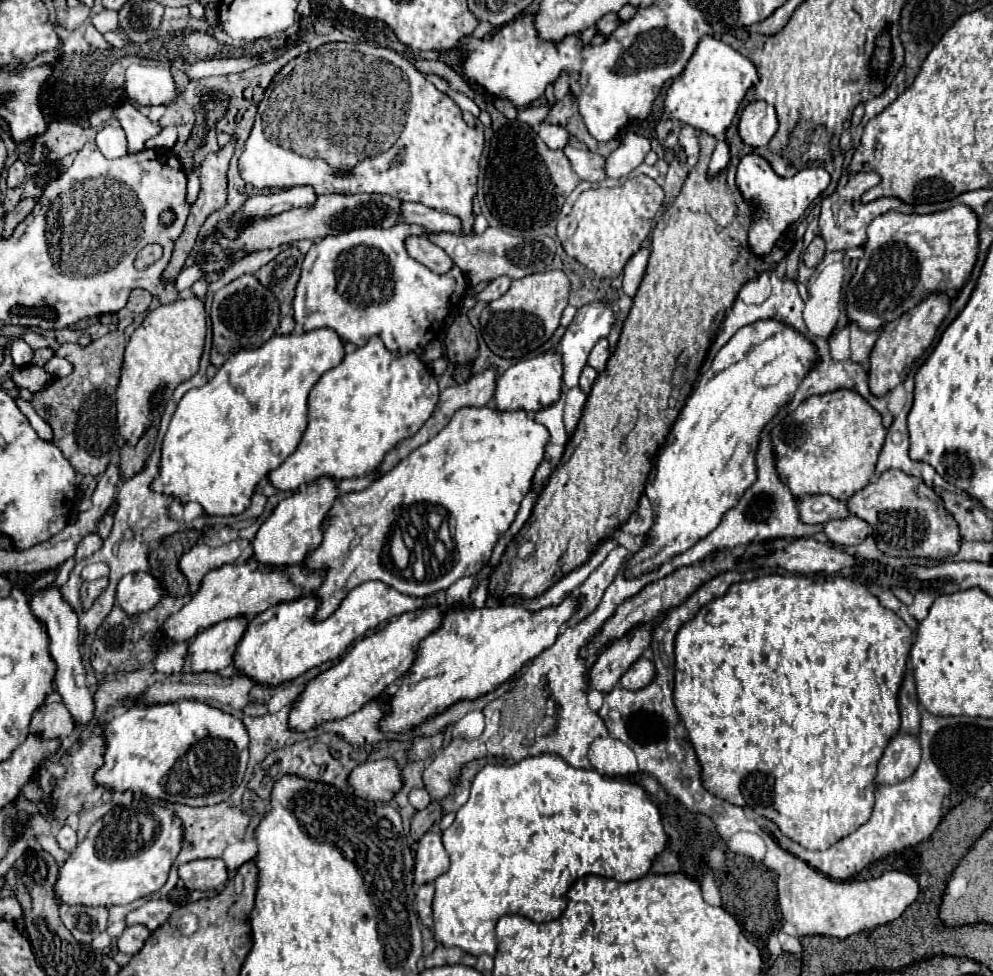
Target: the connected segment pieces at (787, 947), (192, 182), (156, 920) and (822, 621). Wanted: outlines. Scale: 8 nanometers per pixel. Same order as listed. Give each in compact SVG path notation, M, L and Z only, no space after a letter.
M782 934L782 950L784 952L790 952L790 954L800 954L802 952L802 946L800 946L800 938L798 936L786 936Z
M188 172L188 196L186 196L188 204L192 204L192 202L196 200L198 192L200 192L200 180L198 180L198 174L196 174L196 172Z
M168 898L150 900L126 916L126 926L142 924L150 932L154 932L158 926L162 926L166 922L166 918L172 914L172 910L174 910L174 904Z
M772 573L758 576L750 582L732 584L724 596L702 606L698 614L678 630L674 640L674 706L688 730L690 744L698 754L706 790L710 790L710 794L718 794L718 798L734 806L752 810L758 816L772 820L784 836L808 850L826 850L834 842L850 836L858 830L858 826L870 820L876 790L876 764L888 740L900 728L896 696L906 672L912 638L912 630L906 622L902 622L902 618L898 618L892 610L884 608L864 584L842 576L828 575L819 580L819 576L810 578L792 573Z

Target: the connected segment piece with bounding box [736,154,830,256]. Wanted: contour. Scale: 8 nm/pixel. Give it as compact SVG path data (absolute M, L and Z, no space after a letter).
M748 154L740 160L738 172L736 172L736 186L740 188L744 200L752 204L754 218L748 230L748 246L754 256L768 254L776 240L782 236L782 232L792 226L804 210L812 204L814 198L818 198L830 184L830 174L824 168L804 168L792 178L778 176L772 166L758 154Z

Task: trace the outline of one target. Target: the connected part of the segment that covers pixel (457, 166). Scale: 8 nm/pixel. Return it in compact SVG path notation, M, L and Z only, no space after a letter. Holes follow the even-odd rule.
M334 42L324 44L308 54L300 54L274 76L274 82L270 82L260 102L256 122L238 160L238 168L242 170L242 178L254 188L286 190L306 184L312 186L316 194L374 192L388 194L398 200L420 202L434 210L446 210L446 214L462 218L462 234L470 236L470 226L474 224L472 198L476 194L478 160L482 148L482 124L468 126L462 118L462 110L446 94L436 90L434 84L426 82L404 56L390 48L366 42ZM314 158L324 160L328 166L314 166Z

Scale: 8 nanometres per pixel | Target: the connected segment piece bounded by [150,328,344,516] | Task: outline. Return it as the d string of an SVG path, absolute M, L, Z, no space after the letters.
M328 328L272 336L262 348L238 350L202 388L188 390L166 430L160 448L160 470L150 488L182 504L198 502L206 516L236 516L250 506L254 488L270 470L278 468L298 446L306 430L306 398L324 372L344 358L344 342Z

